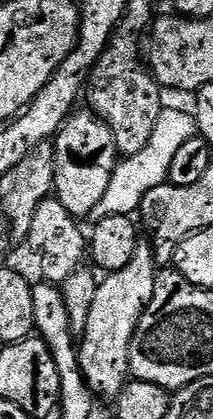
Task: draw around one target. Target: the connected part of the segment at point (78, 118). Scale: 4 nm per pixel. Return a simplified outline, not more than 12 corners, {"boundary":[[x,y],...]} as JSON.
{"boundary":[[75,112],[53,138],[54,193],[75,219],[104,199],[112,131]]}

